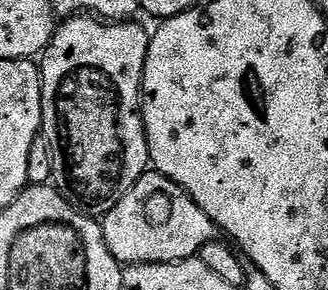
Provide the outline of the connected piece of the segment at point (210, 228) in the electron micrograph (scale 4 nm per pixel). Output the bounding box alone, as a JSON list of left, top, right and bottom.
[102,171,218,265]

